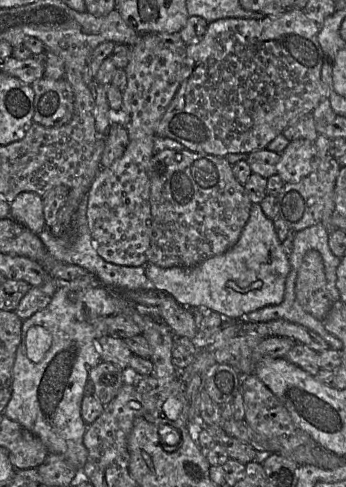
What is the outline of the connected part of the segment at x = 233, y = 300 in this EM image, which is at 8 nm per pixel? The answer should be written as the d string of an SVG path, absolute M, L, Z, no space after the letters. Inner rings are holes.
M252 203L249 219L239 240L223 254L211 257L192 267L162 268L149 262L144 267L150 285L168 294L179 305L196 310L213 311L224 318L238 320L249 312L269 305L278 305L283 301L290 262L277 237L272 220L264 214L259 204Z

